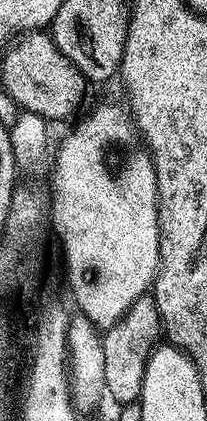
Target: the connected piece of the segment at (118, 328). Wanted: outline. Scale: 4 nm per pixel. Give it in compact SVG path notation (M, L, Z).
M152 295L140 297L119 323L103 334L102 355L106 359L106 393L109 398L113 397L117 403L139 402L146 363L161 337L160 312Z

